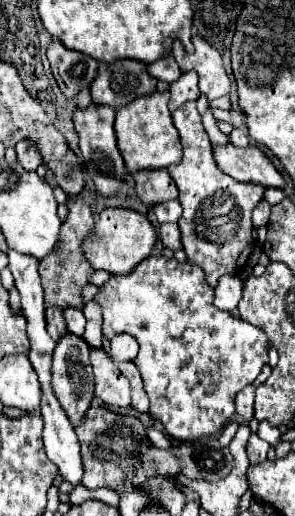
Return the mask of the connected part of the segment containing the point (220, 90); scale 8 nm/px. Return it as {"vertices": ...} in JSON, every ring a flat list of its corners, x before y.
{"vertices":[[198,34,192,36,192,42,194,42,194,52,192,54,188,54,182,48,180,40,174,40,174,44,172,44,172,54,174,54,180,70,182,72,188,72,188,70,198,72,200,92,206,94,206,98,210,102,220,98,220,96,226,96,230,92,230,80,228,80,228,74,224,70,220,52,216,48,212,48]]}

